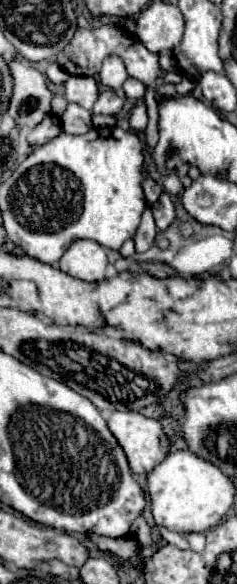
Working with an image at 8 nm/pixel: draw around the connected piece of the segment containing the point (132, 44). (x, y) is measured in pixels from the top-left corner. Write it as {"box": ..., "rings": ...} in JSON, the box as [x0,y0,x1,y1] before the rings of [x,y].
{"box":[57,24,161,84],"rings":[[[101,24],[97,28],[77,28],[75,38],[57,56],[57,64],[73,76],[97,76],[101,70],[103,58],[109,54],[117,54],[125,62],[129,76],[145,84],[151,84],[161,74],[159,55],[147,52],[145,46],[141,46],[141,42],[137,42],[137,38],[129,34],[125,28],[121,28],[119,24]]]}

